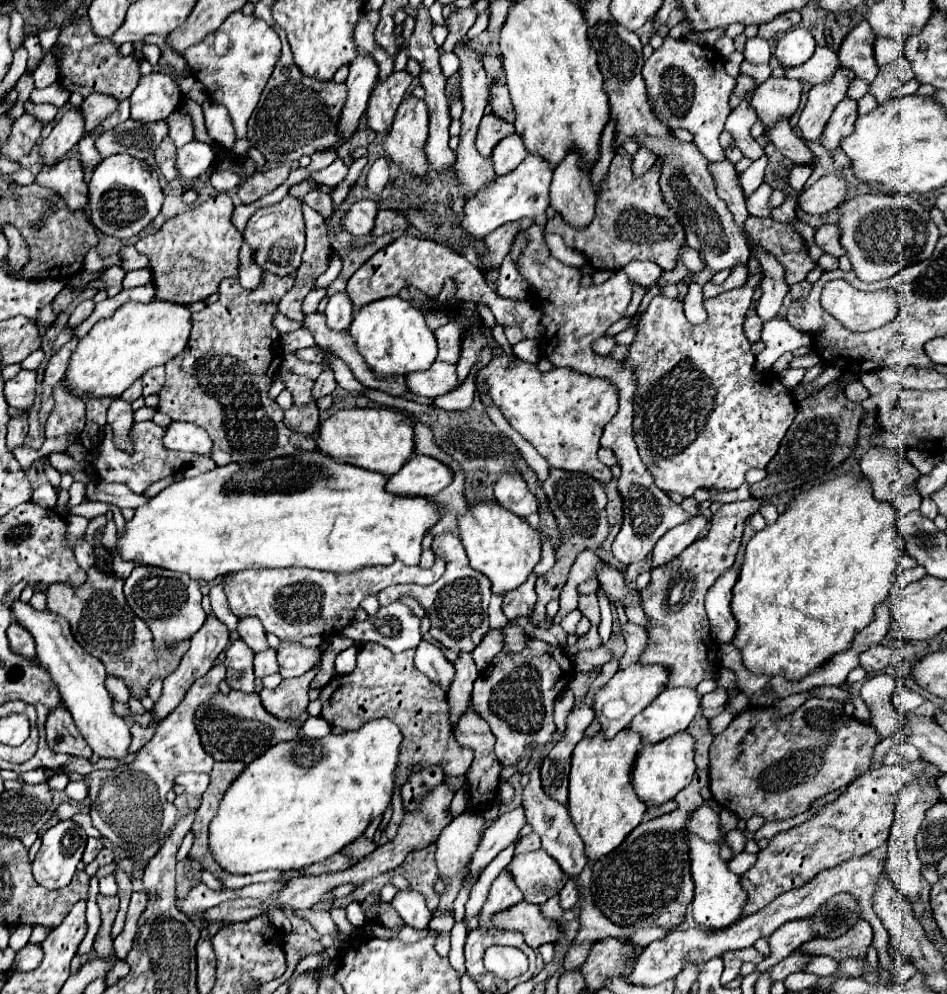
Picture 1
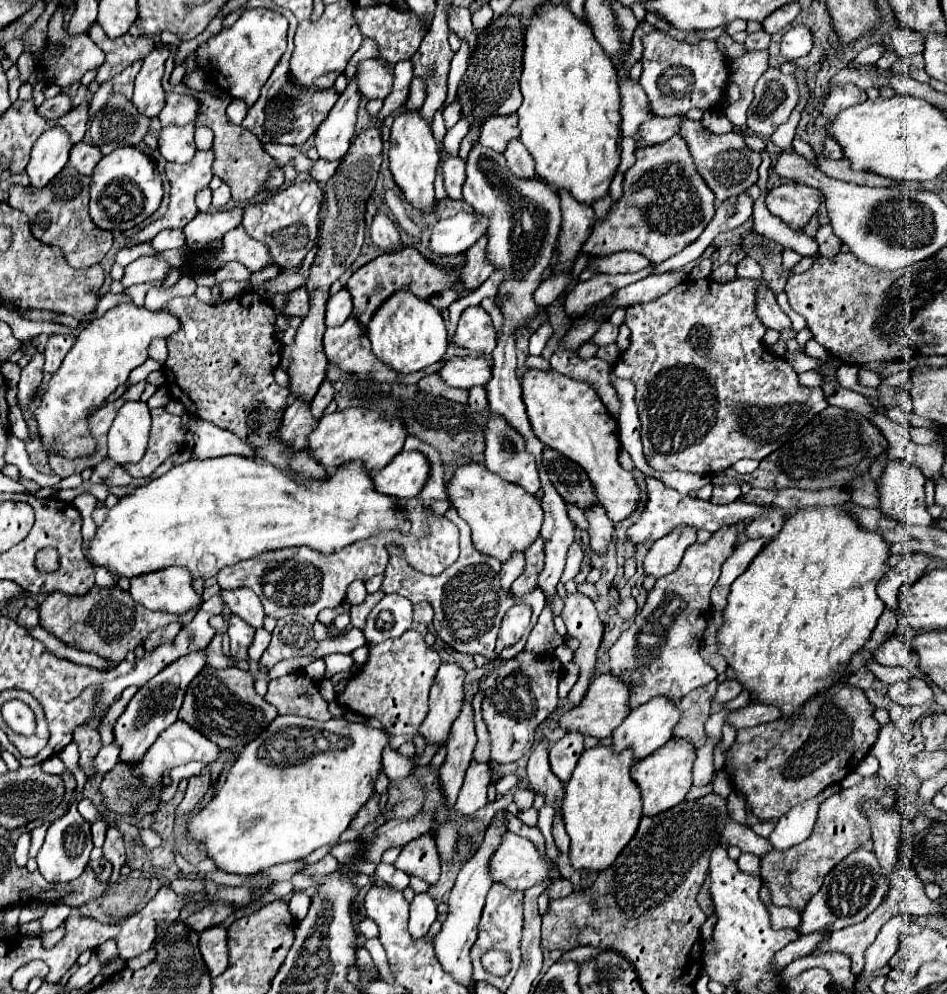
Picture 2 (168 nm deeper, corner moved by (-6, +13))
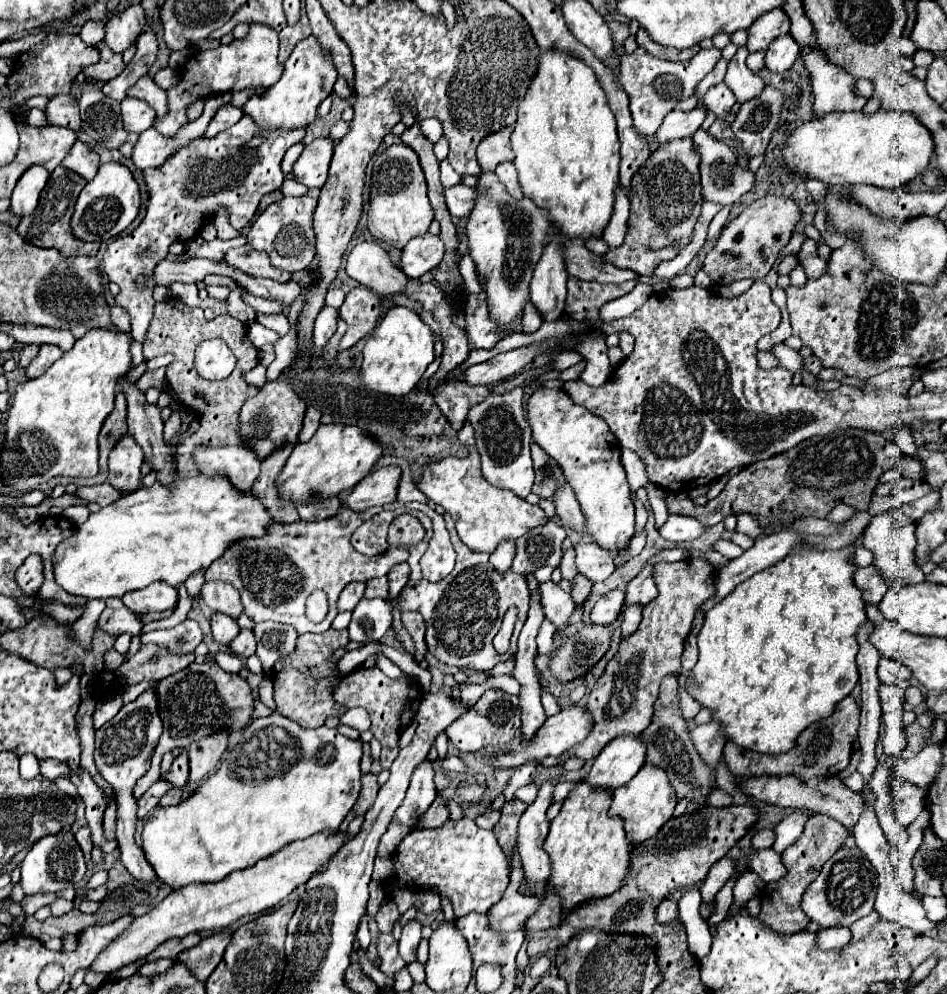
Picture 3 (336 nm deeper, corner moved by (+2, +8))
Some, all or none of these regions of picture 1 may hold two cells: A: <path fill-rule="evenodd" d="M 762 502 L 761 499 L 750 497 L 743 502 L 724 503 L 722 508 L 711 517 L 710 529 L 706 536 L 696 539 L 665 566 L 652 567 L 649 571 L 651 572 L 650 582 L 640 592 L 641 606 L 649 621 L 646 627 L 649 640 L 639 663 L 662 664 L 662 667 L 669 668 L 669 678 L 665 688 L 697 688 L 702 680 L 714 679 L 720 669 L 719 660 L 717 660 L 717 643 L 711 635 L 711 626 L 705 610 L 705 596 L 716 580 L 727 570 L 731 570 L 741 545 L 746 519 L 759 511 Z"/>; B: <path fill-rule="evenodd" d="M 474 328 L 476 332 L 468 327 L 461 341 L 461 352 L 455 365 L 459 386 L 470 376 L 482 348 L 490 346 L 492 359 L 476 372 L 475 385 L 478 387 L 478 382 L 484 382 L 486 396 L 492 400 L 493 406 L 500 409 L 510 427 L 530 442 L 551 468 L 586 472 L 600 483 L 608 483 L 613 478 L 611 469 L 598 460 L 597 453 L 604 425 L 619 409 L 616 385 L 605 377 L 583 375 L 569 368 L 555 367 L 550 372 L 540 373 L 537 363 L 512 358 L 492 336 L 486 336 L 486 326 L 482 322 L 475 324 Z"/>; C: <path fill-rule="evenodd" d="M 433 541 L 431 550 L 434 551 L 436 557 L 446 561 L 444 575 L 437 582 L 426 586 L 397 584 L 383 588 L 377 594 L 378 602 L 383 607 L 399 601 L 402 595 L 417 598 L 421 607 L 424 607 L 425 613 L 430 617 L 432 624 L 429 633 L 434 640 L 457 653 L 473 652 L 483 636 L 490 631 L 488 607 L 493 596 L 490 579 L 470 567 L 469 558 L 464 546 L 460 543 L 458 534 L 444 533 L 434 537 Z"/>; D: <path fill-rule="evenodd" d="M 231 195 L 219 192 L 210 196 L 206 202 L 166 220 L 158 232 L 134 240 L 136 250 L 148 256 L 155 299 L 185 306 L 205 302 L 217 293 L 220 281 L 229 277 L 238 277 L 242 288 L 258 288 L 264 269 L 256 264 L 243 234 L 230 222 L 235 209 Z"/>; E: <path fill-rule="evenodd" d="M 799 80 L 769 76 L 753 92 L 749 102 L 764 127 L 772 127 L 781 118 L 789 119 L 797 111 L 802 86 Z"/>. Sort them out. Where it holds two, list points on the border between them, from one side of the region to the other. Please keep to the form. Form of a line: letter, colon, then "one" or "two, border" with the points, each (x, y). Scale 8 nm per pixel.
A: one
B: one
C: one
D: two, border (243, 239), (237, 257), (238, 276)
E: one

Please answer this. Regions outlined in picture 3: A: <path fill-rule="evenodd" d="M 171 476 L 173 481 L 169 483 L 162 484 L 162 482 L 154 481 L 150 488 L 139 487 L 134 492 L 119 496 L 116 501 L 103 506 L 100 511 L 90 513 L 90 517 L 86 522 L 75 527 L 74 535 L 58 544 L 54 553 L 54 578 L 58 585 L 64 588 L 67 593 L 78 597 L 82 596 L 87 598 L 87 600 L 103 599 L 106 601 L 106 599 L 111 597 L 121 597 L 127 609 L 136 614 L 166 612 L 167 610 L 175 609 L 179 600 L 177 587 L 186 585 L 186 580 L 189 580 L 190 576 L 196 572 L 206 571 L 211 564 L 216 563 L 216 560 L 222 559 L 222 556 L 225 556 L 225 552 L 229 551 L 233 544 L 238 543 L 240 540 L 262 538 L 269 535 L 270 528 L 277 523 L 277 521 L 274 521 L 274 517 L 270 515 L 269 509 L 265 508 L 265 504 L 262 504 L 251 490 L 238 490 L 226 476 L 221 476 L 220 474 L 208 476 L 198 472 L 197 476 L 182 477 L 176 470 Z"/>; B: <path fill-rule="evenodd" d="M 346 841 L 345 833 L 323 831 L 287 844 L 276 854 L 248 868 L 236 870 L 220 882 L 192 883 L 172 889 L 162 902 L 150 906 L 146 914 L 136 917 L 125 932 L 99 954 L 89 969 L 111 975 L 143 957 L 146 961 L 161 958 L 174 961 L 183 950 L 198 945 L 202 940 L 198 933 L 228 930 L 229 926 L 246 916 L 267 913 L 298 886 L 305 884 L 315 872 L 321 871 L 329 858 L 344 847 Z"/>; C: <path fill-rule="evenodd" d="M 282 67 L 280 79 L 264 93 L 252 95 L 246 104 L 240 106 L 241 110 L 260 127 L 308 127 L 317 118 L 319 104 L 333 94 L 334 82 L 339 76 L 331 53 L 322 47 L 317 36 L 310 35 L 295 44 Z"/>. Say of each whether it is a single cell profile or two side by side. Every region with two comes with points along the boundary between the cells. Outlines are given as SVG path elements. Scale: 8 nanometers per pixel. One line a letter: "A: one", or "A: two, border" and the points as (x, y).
A: two, border (176, 587), (166, 581), (157, 580), (140, 589), (131, 589), (121, 597)
B: two, border (197, 933), (193, 931), (185, 935), (165, 939), (145, 957)
C: one

